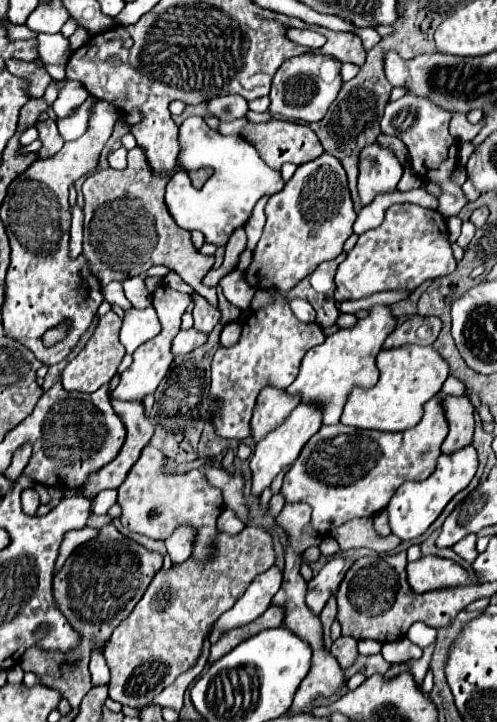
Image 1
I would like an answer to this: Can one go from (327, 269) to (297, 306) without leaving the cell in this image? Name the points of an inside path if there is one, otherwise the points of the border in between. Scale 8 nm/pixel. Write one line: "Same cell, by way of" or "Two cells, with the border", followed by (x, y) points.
Two cells, with the border (290, 301), (300, 298), (307, 300), (307, 302), (310, 302), (311, 306), (313, 306), (316, 312), (316, 320), (314, 321), (314, 323)

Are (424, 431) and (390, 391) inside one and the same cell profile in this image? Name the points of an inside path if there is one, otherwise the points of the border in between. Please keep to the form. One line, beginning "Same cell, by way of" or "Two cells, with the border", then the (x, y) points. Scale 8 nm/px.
Two cells, with the border (370, 429), (388, 433), (409, 430), (409, 428), (413, 428), (413, 426), (416, 426), (421, 421), (424, 405), (433, 396), (441, 394)

